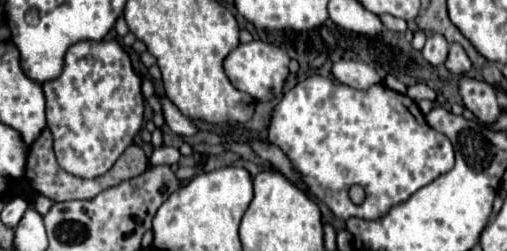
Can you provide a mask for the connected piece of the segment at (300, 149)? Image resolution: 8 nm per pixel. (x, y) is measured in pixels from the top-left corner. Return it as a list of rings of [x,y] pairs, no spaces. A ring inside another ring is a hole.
[[[311,76],[289,90],[275,106],[267,140],[277,144],[289,156],[295,170],[303,174],[303,180],[309,186],[311,194],[327,204],[333,214],[343,220],[351,216],[375,220],[383,216],[391,206],[405,202],[413,192],[455,166],[451,140],[445,134],[427,126],[421,110],[409,96],[387,88],[385,84],[373,84],[367,90],[357,90],[331,78]],[[353,184],[363,186],[363,204],[351,202],[347,192]]]

